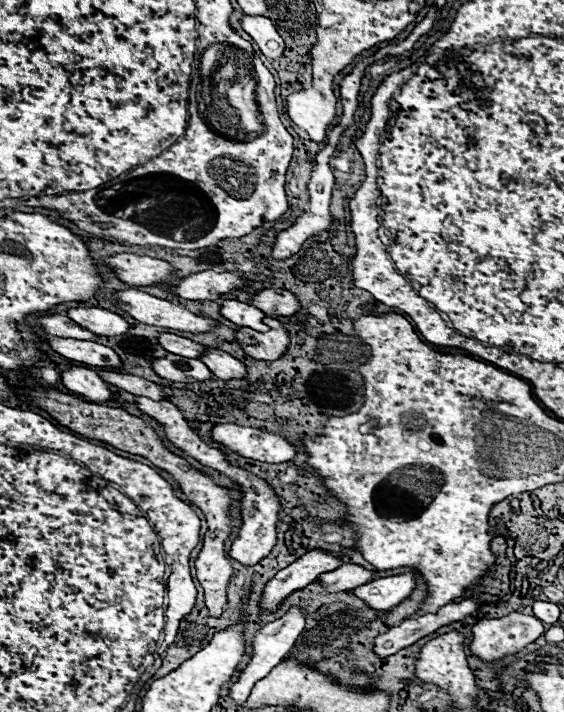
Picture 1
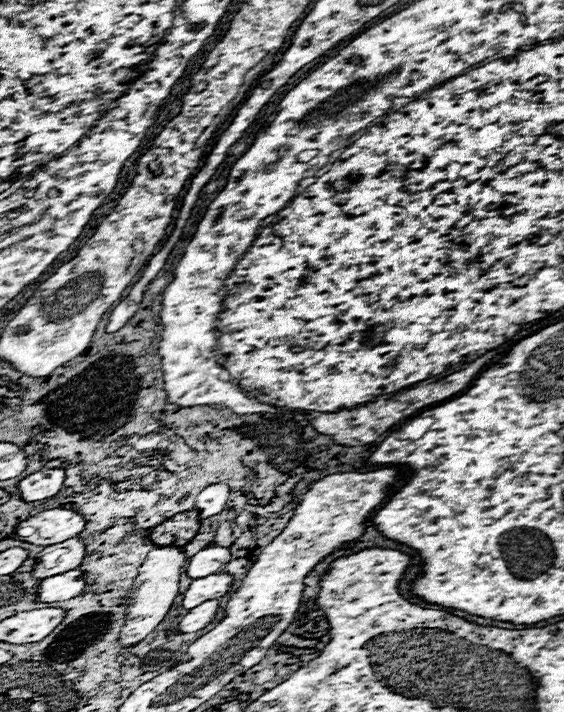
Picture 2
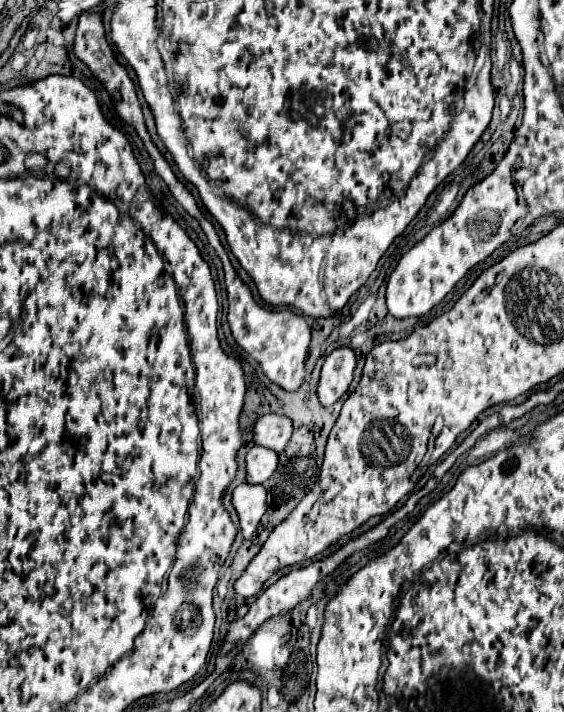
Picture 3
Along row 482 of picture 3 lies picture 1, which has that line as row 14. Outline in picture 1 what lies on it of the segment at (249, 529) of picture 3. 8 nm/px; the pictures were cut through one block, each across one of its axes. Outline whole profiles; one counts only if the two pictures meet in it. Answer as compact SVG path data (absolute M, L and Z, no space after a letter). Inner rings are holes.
M242 14L240 20L242 28L254 38L254 42L260 46L262 54L270 60L276 60L284 52L284 40L276 32L276 26L266 16L246 16Z

